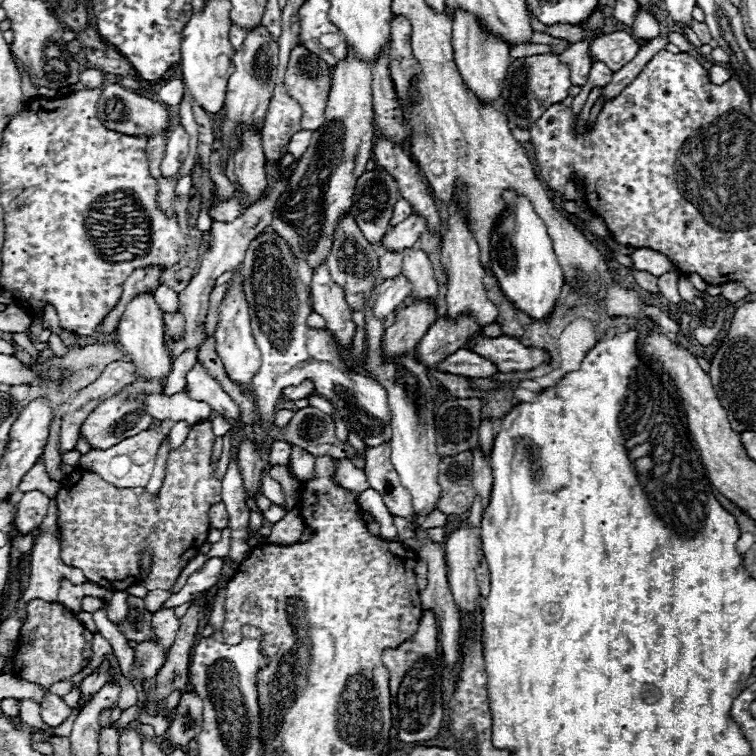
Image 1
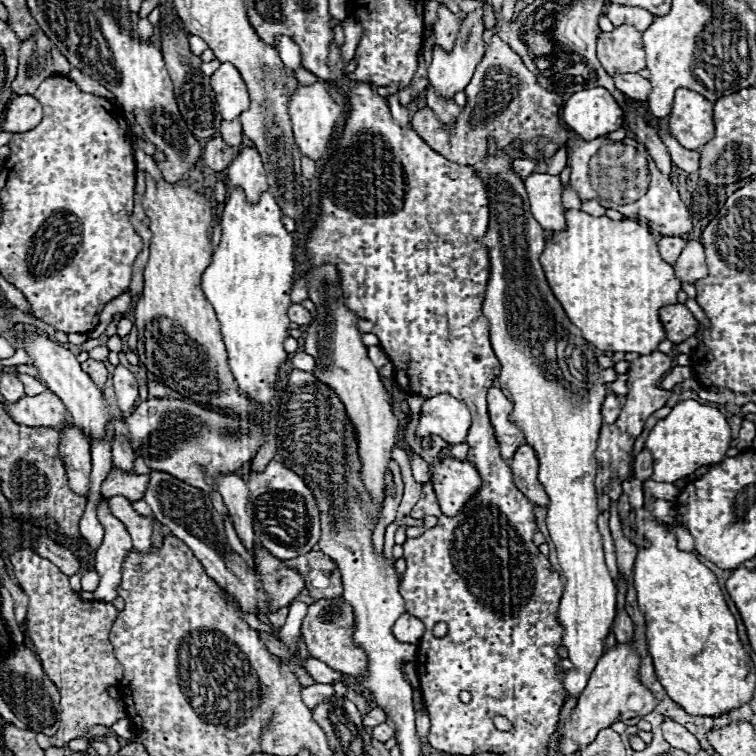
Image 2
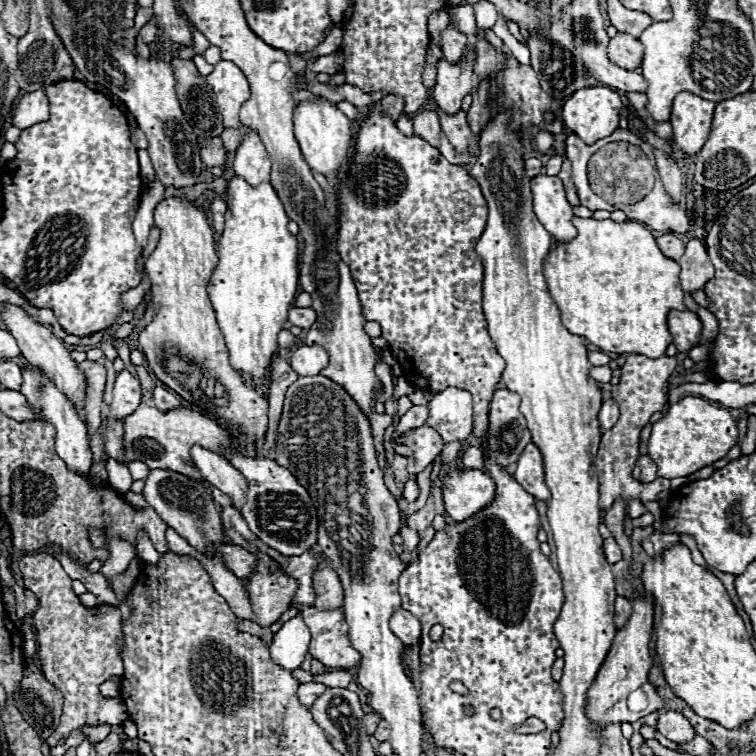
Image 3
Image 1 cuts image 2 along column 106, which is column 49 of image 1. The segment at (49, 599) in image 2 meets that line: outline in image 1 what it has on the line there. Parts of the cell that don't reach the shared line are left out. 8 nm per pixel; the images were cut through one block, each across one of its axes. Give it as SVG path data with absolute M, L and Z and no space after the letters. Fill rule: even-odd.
M32 600L28 604L28 620L22 626L20 636L32 642L32 646L22 648L18 646L14 658L14 674L22 680L34 682L44 686L46 690L68 676L74 676L88 668L92 658L92 632L88 632L76 618L74 612L66 610L58 602L44 602ZM52 694L44 698L44 702L40 704L40 710L42 710L42 720L52 728L60 726L72 712L72 708L66 706L60 696L52 696Z

